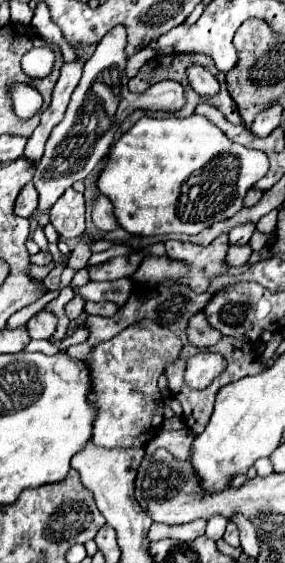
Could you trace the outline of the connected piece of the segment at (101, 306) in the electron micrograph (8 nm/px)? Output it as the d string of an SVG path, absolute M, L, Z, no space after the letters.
M87 301L85 311L87 315L99 315L99 317L111 317L117 313L113 303L93 303L93 301Z

